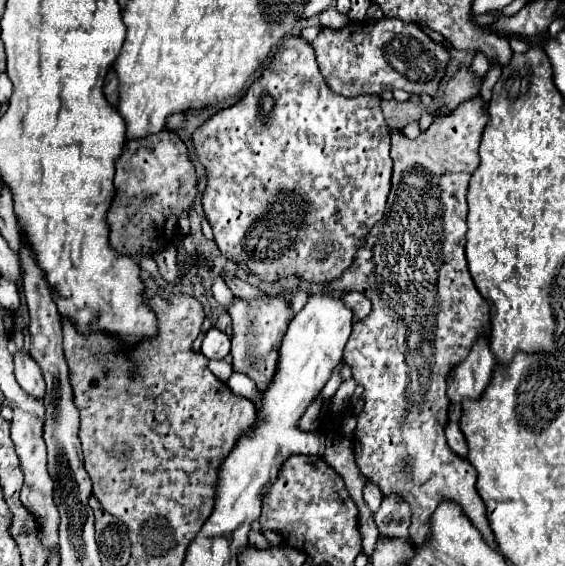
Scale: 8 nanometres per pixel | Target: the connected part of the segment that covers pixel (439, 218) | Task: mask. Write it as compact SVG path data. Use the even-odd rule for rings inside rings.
M473 97L447 117L435 117L431 127L417 139L409 139L401 129L391 129L391 159L393 159L393 187L387 199L383 219L365 237L357 259L341 275L339 281L329 283L325 291L357 291L371 301L371 313L353 325L349 343L345 345L343 361L351 367L353 379L363 391L363 413L355 429L355 461L361 473L375 483L383 495L395 493L411 507L411 539L423 543L427 539L425 525L441 499L457 501L465 515L481 529L485 541L495 547L485 523L485 505L475 489L475 471L471 463L453 453L445 439L445 425L449 421L447 379L453 367L467 359L479 335L489 333L489 305L479 295L471 281L465 261L465 233L467 233L467 185L473 171L479 167L479 141L483 127L489 121L483 97Z

